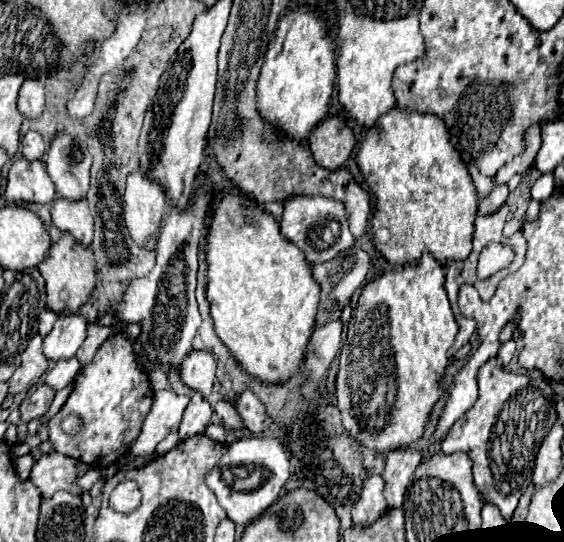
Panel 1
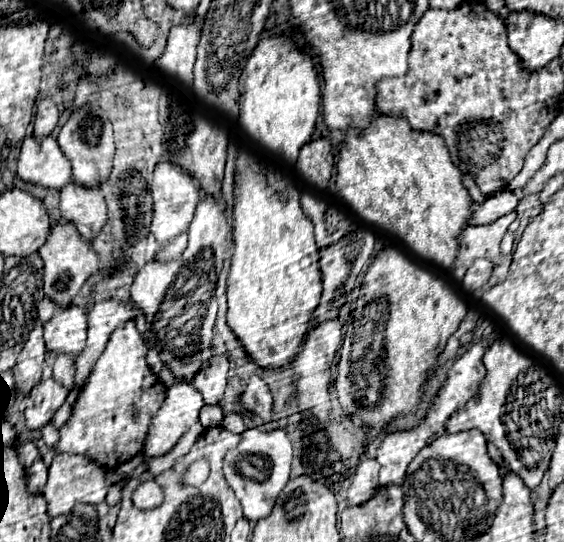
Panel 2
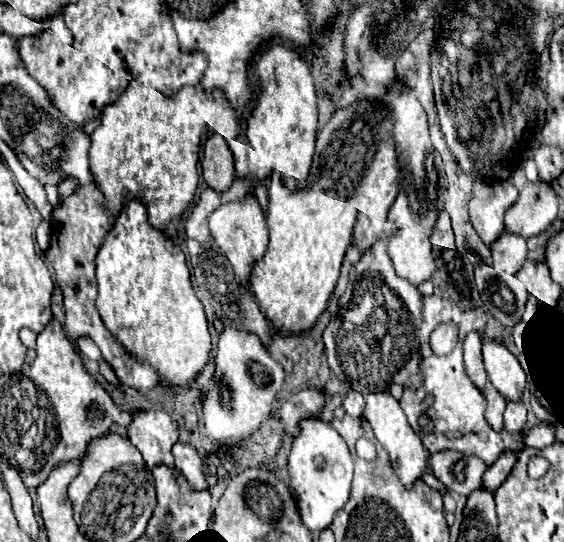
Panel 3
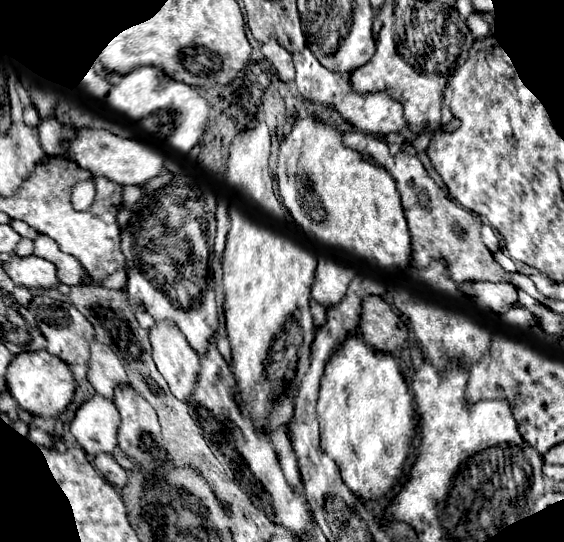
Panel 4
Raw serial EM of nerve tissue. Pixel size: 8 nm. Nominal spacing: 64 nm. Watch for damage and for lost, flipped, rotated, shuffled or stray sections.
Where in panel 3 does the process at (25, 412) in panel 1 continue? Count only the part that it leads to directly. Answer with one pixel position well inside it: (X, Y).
(514, 417)

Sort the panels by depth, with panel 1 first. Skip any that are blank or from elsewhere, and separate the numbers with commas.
1, 2, 4, 3

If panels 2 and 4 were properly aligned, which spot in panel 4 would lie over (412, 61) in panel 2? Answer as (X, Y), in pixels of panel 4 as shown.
(516, 401)

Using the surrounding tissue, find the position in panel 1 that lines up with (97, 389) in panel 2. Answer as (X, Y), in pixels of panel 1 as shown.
(88, 397)

